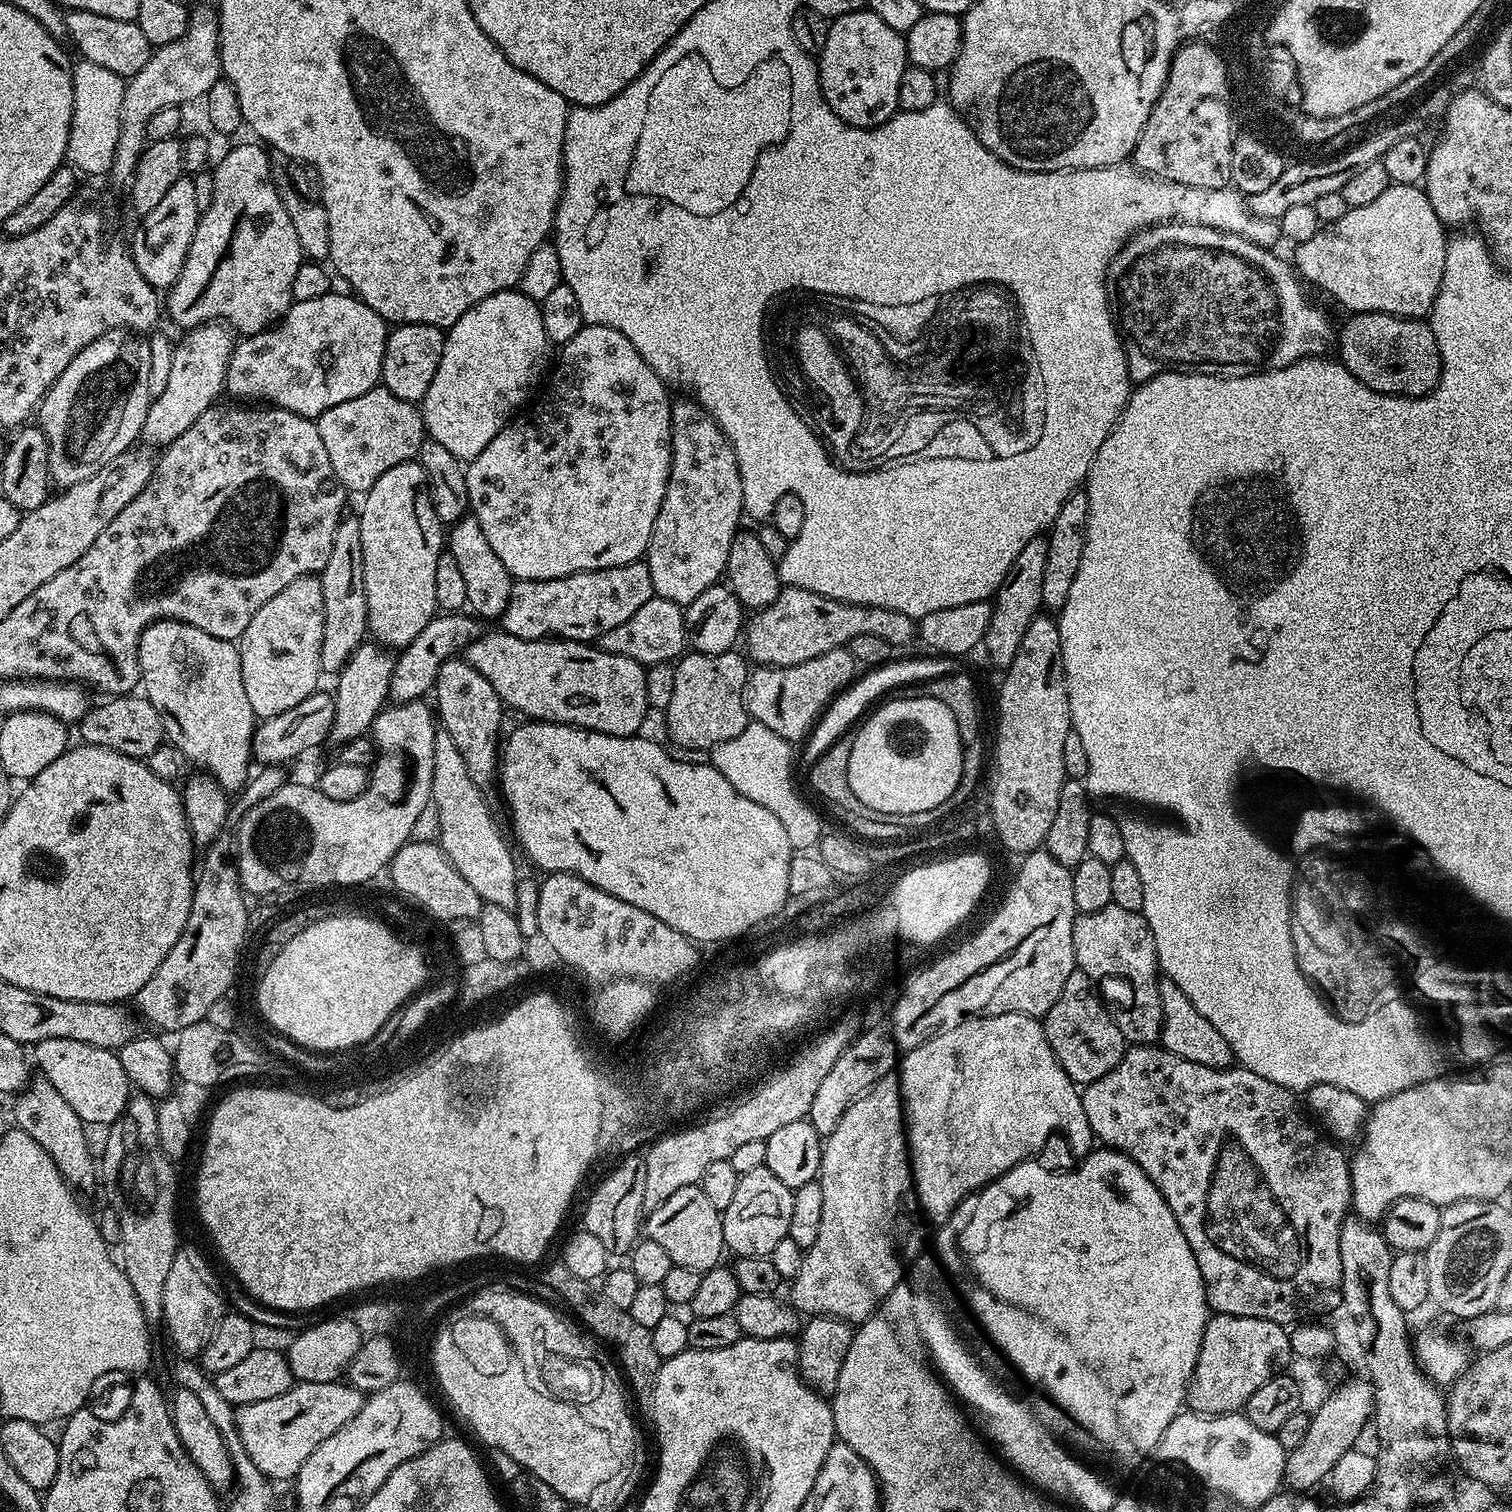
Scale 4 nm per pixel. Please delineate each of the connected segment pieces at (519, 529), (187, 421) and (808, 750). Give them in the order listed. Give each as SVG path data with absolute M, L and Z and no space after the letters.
M585 324L578 334L574 334L574 338L570 338L570 342L562 345L559 352L556 376L564 380L564 384L558 385L552 397L542 401L533 412L525 411L505 424L494 442L490 442L490 446L486 446L486 450L482 450L482 454L478 454L478 458L470 461L466 468L466 490L471 515L478 518L478 526L482 526L486 542L490 542L490 550L498 554L502 566L506 566L506 570L516 580L557 580L575 572L597 572L599 568L617 568L623 564L637 563L647 553L672 465L670 418L673 401L668 400L665 381L649 366L646 358L634 350L634 342L630 342L626 334L605 324Z
M217 322L189 329L183 336L180 344L178 342L173 347L166 390L162 390L162 394L155 397L148 408L142 433L143 443L167 446L174 442L178 434L190 430L190 426L194 426L194 422L198 422L198 418L202 418L202 414L206 414L206 410L219 401L216 399L220 396L220 390L225 389L234 347L231 331Z
M939 654L924 655L928 656L922 657L921 660L893 659L889 663L865 671L868 672L865 676L863 673L859 678L853 680L852 683L849 684L827 708L825 708L824 713L820 715L820 719L816 721L815 728L808 733L806 743L803 745L803 747L805 746L805 765L810 766L818 758L822 758L822 754L826 754L826 750L830 750L830 746L834 746L834 742L838 742L838 738L842 738L846 735L853 725L855 725L857 721L859 721L861 717L863 717L865 713L877 703L877 701L883 698L886 694L886 690L894 690L898 686L921 684L927 680L933 680L934 678L951 676L953 672L957 671L957 661L951 656L941 656Z

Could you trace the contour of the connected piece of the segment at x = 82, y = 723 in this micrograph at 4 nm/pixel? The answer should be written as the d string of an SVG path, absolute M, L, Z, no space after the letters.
M129 694L105 699L105 704L89 707L78 722L80 740L86 744L102 746L114 750L118 754L126 754L135 760L147 761L160 744L165 743L164 727L158 710L148 701L147 695Z

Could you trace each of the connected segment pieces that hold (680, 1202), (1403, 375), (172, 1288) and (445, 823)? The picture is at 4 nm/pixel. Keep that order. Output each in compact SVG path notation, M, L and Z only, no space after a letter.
M691 1184L670 1194L662 1206L647 1213L646 1236L665 1248L673 1266L686 1266L686 1270L703 1274L717 1267L721 1263L720 1255L725 1255L723 1221L723 1215L714 1210L700 1187Z
M1357 312L1347 317L1349 320L1345 322L1341 328L1338 328L1338 336L1340 332L1340 356L1339 363L1344 365L1346 370L1350 370L1350 374L1354 374L1354 378L1358 378L1360 384L1364 384L1374 394L1383 394L1386 396L1426 396L1436 388L1436 384L1440 381L1440 351L1438 350L1438 342L1432 333L1431 323L1425 322L1420 318L1409 318L1407 316L1391 316L1385 312Z
M179 1247L174 1262L170 1262L170 1274L166 1277L166 1290L162 1290L163 1327L168 1327L168 1336L184 1358L199 1357L200 1351L210 1342L210 1334L226 1314L224 1296L212 1283L216 1276L208 1260L194 1248Z
M443 730L437 731L434 738L434 782L432 783L431 807L436 808L434 813L435 823L438 825L438 843L446 858L474 886L474 894L480 896L484 904L493 904L503 908L515 909L516 905L516 860L512 857L512 852L508 849L508 844L504 841L504 836L496 826L496 820L492 817L492 812L488 809L488 804L484 801L481 785L470 778L470 770L466 770L466 762L462 762L462 754L458 754L458 746Z

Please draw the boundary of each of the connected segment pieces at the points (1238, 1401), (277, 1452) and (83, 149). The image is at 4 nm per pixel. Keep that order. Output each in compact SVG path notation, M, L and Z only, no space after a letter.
M1221 1312L1209 1315L1198 1362L1188 1383L1187 1407L1201 1416L1239 1413L1250 1394L1271 1376L1283 1373L1293 1357L1285 1325Z
M296 1382L286 1394L278 1394L278 1398L266 1398L266 1402L250 1402L242 1404L236 1408L236 1429L238 1438L242 1438L242 1446L246 1446L246 1454L250 1454L250 1459L262 1474L268 1477L269 1481L276 1480L291 1481L302 1470L302 1462L330 1438L330 1434L338 1434L358 1410L362 1410L366 1396L353 1388L347 1382Z
M80 58L73 63L74 114L70 124L67 163L77 173L107 177L112 170L114 150L118 150L118 134L122 126L122 100L125 77Z

